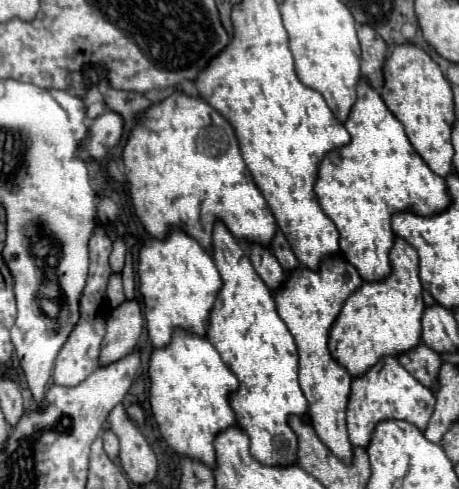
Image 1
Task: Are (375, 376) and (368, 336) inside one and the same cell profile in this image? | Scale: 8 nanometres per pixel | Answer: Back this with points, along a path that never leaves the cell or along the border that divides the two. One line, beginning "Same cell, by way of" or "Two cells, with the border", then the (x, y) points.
Two cells, with the border (353, 377), (364, 375), (370, 367), (373, 367), (380, 360), (380, 357), (396, 356)

